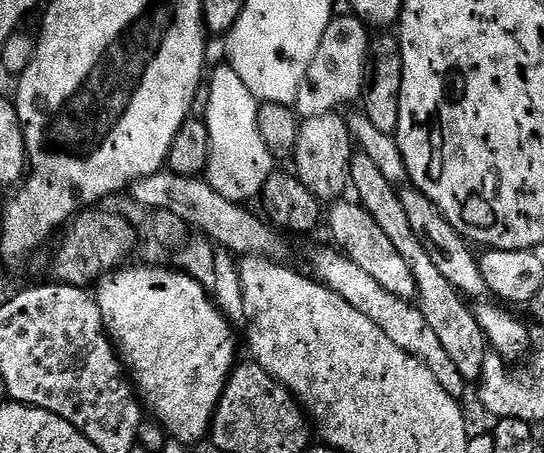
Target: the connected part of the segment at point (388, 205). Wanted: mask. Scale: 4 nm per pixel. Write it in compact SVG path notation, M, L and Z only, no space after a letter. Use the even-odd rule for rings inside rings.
M353 153L350 163L350 186L351 189L356 189L355 197L360 205L370 212L370 216L374 216L374 220L378 220L378 228L386 232L390 244L394 244L402 260L406 260L406 264L412 269L412 279L416 281L416 298L422 316L426 316L426 324L434 328L443 350L450 356L450 360L454 360L454 365L458 372L462 372L465 383L475 383L484 364L486 339L476 322L473 307L465 301L460 291L448 283L446 276L442 276L442 272L434 268L430 256L426 256L426 248L420 243L418 236L414 236L410 220L406 220L406 212L400 203L397 189L393 183L386 180L386 176L382 176L382 172L378 172L378 167L370 161L370 156Z

